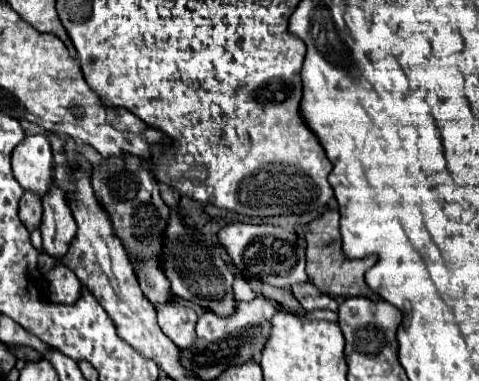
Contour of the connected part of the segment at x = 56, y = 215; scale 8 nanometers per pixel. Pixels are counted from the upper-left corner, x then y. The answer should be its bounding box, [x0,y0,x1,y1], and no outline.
[42,186,76,258]

